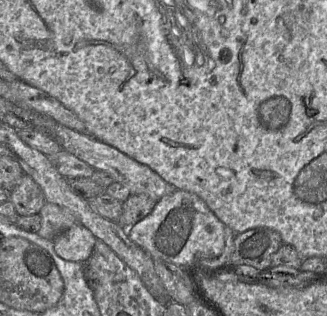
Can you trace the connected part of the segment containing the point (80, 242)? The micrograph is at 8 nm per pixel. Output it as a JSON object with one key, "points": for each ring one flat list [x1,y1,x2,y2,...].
{"points":[[76,223,53,240,55,252,64,260,86,263,90,258,96,238,81,223]]}

